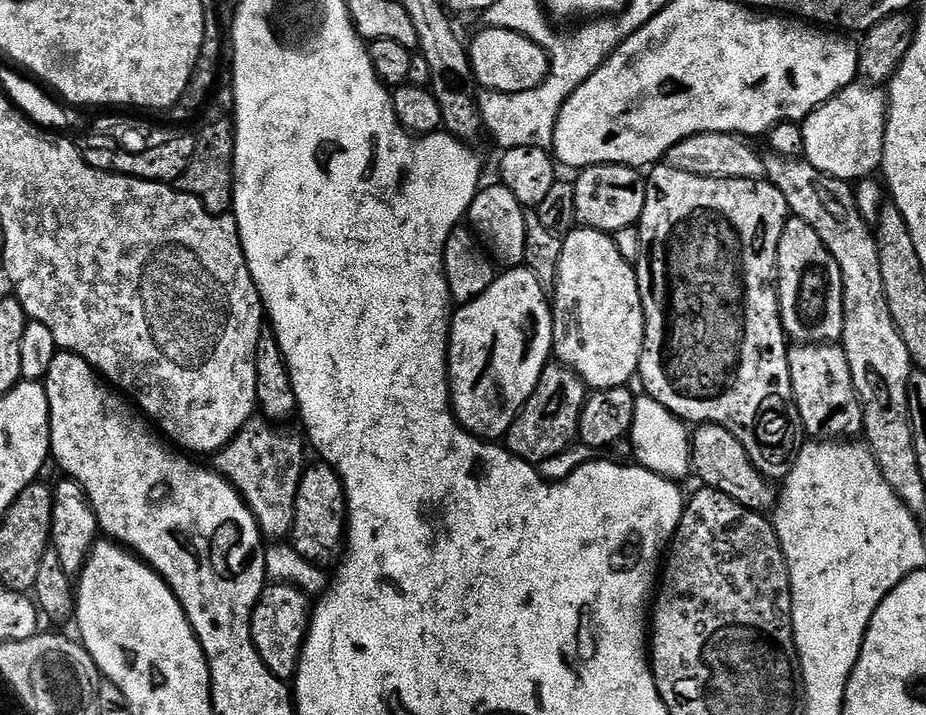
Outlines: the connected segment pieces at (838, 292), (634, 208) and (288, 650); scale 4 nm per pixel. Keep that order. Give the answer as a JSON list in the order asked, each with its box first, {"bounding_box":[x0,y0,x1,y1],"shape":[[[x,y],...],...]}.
[{"bounding_box":[776,216,844,344],"shape":[[[792,216],[782,230],[782,238],[778,242],[778,258],[776,259],[776,294],[780,298],[780,321],[784,327],[784,335],[796,344],[835,344],[844,335],[844,291],[842,290],[842,270],[838,270],[838,262],[834,262],[834,254],[826,250],[822,238],[814,231],[810,222],[802,222],[802,218]]]},{"bounding_box":[574,164,648,234],"shape":[[[596,164],[575,177],[574,199],[578,205],[577,221],[585,228],[614,234],[618,230],[639,225],[646,206],[648,181],[637,169],[627,164]]]},{"bounding_box":[251,584,312,682],"shape":[[[288,584],[267,585],[256,603],[251,618],[251,636],[259,656],[279,680],[288,682],[295,675],[299,664],[300,651],[308,635],[312,604],[305,592]]]}]

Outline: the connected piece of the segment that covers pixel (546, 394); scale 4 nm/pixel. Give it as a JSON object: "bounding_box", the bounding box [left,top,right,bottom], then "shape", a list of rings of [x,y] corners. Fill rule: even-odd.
{"bounding_box":[506,362,589,466],"shape":[[[549,362],[538,378],[538,386],[534,386],[534,394],[530,394],[510,426],[506,437],[508,451],[533,466],[562,454],[577,443],[582,410],[589,395],[584,379],[575,370],[559,362]]]}

